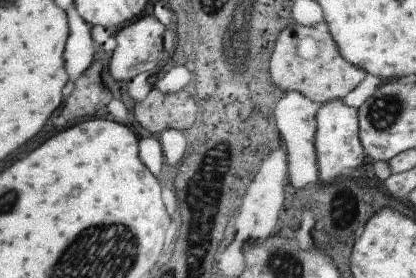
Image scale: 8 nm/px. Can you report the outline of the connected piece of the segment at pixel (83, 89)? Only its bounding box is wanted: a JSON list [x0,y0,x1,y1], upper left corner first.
[63,61,113,123]

